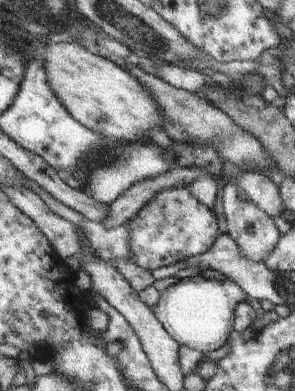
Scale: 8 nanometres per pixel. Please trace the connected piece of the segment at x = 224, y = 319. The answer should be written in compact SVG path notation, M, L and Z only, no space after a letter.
M196 275L179 279L177 283L169 285L159 293L157 304L149 310L177 344L207 354L225 344L227 336L232 331L235 306L248 301L249 296L231 280L224 278L219 282Z

